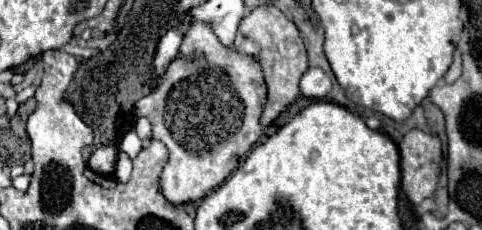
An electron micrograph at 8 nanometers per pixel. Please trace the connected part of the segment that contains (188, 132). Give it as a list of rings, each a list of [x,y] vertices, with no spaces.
[[[192,24],[192,28],[188,30],[188,36],[184,38],[184,48],[182,48],[182,54],[180,54],[180,60],[176,60],[176,64],[170,64],[168,66],[168,72],[164,74],[162,82],[146,96],[146,98],[140,98],[136,104],[134,104],[134,114],[144,114],[150,124],[152,124],[152,138],[160,140],[166,144],[168,148],[168,162],[164,164],[162,172],[160,172],[160,192],[164,194],[164,198],[172,204],[186,204],[186,202],[196,202],[200,198],[204,198],[212,188],[216,188],[218,184],[222,184],[226,180],[226,176],[236,170],[240,158],[256,144],[256,140],[260,138],[262,134],[262,126],[260,126],[260,114],[262,114],[262,108],[266,104],[266,84],[262,80],[262,70],[260,70],[260,64],[256,64],[256,60],[252,56],[244,56],[244,54],[238,54],[236,50],[228,50],[224,48],[214,32],[208,28],[208,24]]]

